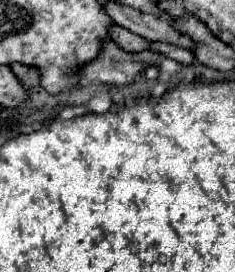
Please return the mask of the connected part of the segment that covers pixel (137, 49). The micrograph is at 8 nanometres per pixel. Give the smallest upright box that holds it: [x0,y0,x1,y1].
[109,25,151,53]

